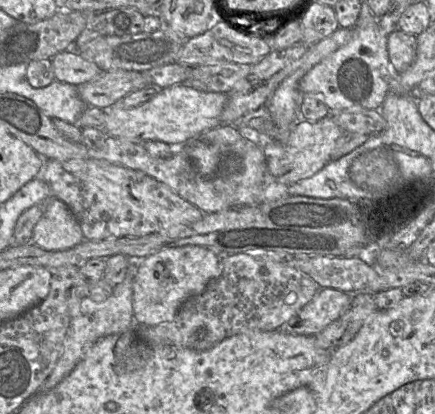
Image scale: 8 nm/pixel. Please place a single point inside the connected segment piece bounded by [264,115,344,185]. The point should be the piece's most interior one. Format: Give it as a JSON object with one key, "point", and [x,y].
{"point":[309,147]}

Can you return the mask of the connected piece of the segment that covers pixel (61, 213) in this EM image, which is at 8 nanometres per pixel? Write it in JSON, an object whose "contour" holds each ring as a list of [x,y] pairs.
{"contour":[[[54,198],[35,224],[31,243],[49,251],[66,250],[83,242],[81,226],[69,207]]]}

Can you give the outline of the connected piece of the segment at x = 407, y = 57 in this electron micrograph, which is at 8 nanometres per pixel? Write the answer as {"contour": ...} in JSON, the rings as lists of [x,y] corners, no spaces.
{"contour":[[[396,29],[387,37],[390,63],[398,73],[406,71],[414,62],[417,50],[415,35]]]}

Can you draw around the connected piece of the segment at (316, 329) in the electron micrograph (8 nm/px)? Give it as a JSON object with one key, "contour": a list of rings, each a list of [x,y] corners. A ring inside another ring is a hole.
{"contour":[[[333,288],[321,289],[278,331],[291,335],[314,336],[339,319],[350,307],[352,295]]]}

